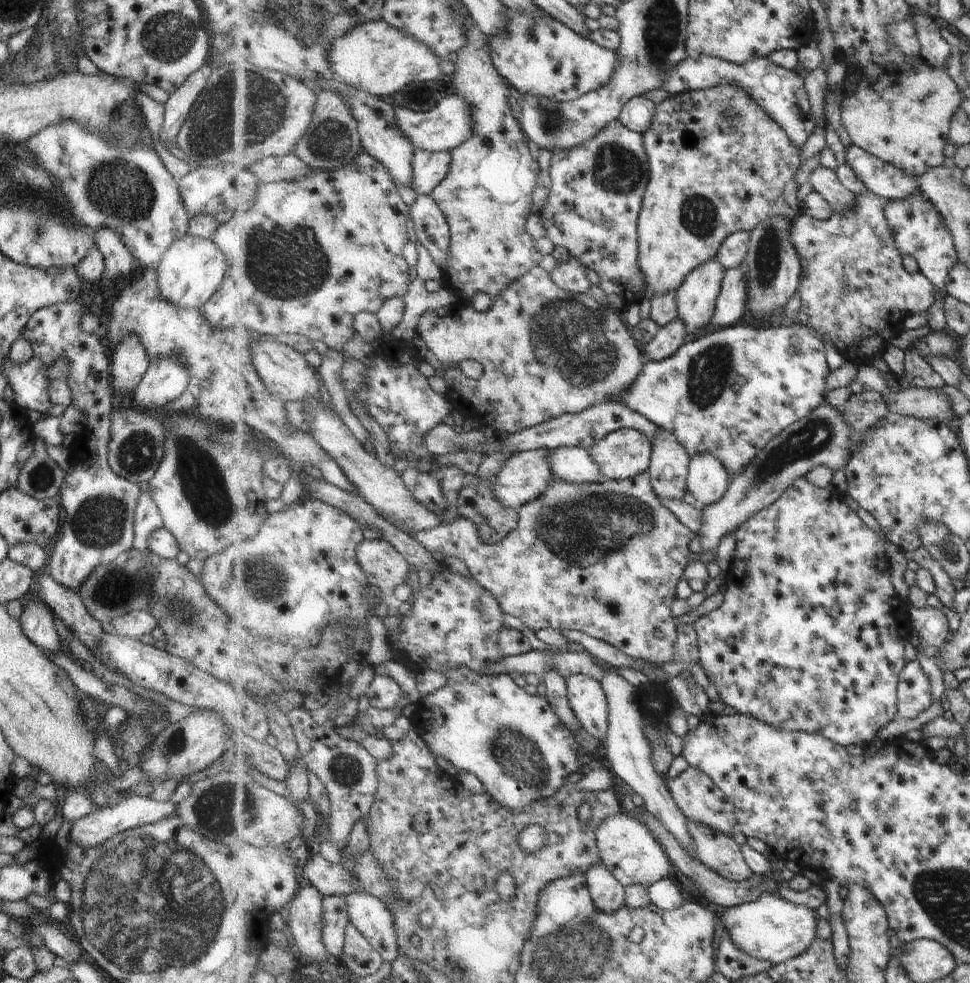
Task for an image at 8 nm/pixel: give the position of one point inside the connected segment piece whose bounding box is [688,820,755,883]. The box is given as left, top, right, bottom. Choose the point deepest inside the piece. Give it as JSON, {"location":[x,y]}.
{"location":[719,851]}

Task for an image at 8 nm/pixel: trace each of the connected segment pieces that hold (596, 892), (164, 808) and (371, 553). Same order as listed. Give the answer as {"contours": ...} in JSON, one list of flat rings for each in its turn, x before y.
{"contours":[[[604,864,591,867,585,874,593,902,600,911,612,915,626,905,626,888]],[[133,794,114,806,96,807,84,817,72,821,67,838,68,841,81,846,82,849,88,849,89,847,96,847,105,839,125,829,146,825,147,823,156,823,173,817,175,816,175,811,176,805,171,801,155,801,147,796]],[[385,538,367,539,357,545,356,551,368,584,378,586,384,594,405,584,409,570,415,567]]]}

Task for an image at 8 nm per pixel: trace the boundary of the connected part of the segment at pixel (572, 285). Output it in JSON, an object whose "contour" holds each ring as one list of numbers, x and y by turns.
{"contour":[[570,255,567,262,560,263,551,276,563,290,571,294,590,294,593,285,587,278,586,268,580,259]]}

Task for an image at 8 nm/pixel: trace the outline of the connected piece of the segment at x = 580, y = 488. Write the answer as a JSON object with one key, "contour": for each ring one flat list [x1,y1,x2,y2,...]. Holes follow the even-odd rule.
{"contour":[[649,471,641,473,630,479,621,479,607,481,604,483,591,483,584,485,576,485,566,480,555,478,552,484,547,486,544,495,534,501,526,502,524,505,516,508,520,514,518,527,510,532,500,543,486,543,481,536,479,527,471,520,459,516,455,521,448,525,441,525,428,531,413,531,405,529,400,523,393,523,398,529,409,533,413,538,417,539,430,553,441,552,443,558,446,556,455,556,460,558,469,568,470,576,477,582,481,583,497,600,500,602,501,608,511,616,518,618,532,631,541,630,541,628,557,628,559,631,569,629,572,631,581,631,600,641,608,642,615,648,622,650,625,654,636,659,646,660,647,663,654,665,662,665,665,662,675,660,676,640,678,637,678,628,675,628,675,620,673,620,672,604,677,599,677,584,679,580,684,578,685,569,691,559,689,544,695,538,695,533,685,526,681,519,673,514,669,507,666,507,659,498,656,490,652,485,652,476],[655,632,662,632,662,638,659,638]]}

